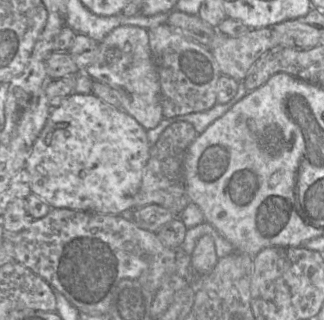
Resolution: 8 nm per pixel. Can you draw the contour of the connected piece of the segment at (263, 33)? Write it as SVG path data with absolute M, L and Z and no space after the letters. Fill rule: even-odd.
M266 27L250 29L239 37L217 34L207 48L215 58L221 74L241 82L254 63L273 48L272 31Z

